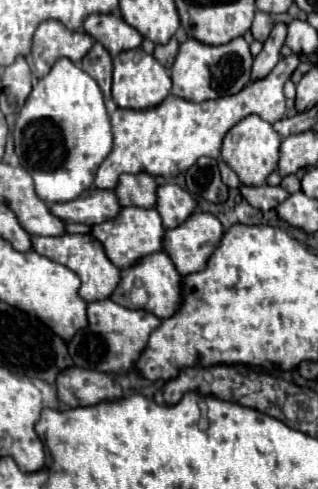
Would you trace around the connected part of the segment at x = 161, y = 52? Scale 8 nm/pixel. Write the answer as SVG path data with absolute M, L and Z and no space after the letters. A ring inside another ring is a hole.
M172 38L168 44L156 46L156 50L154 50L154 58L156 58L166 70L170 70L172 64L174 64L176 52L178 52L178 42L176 42L176 38Z

